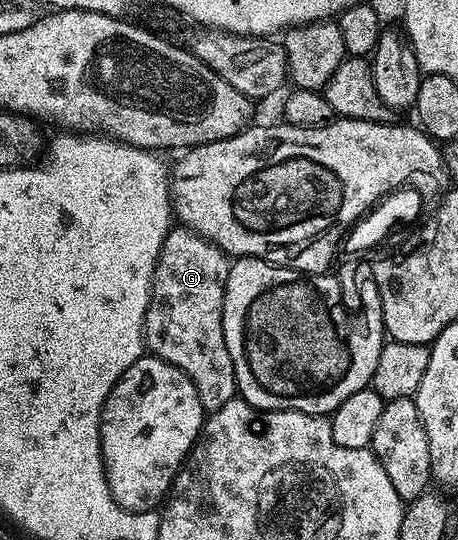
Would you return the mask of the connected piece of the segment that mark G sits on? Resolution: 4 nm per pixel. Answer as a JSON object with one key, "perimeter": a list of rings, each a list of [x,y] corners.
{"perimeter":[[[184,226],[170,227],[167,238],[161,247],[161,257],[157,259],[157,269],[153,275],[153,289],[151,290],[151,298],[147,306],[147,314],[145,315],[146,349],[160,360],[165,360],[171,366],[183,370],[183,374],[187,374],[187,378],[191,378],[191,382],[195,382],[195,390],[199,390],[199,402],[205,407],[206,413],[219,410],[219,406],[227,406],[227,402],[231,402],[238,395],[235,366],[231,362],[231,354],[227,350],[227,342],[223,338],[223,298],[225,297],[225,287],[227,286],[227,274],[229,273],[230,263],[230,257],[226,253],[222,252],[216,244],[212,244],[210,240],[203,239],[193,229]]]}

